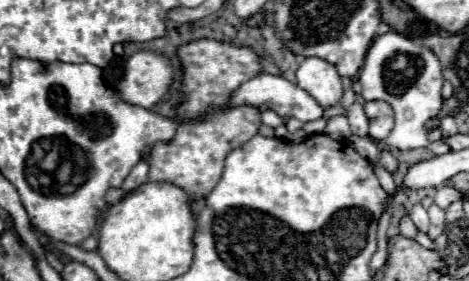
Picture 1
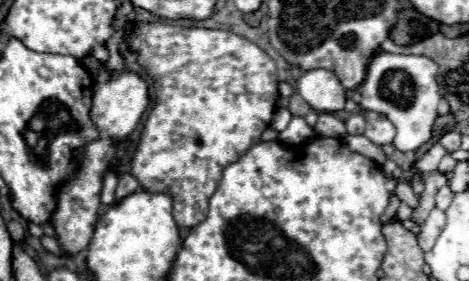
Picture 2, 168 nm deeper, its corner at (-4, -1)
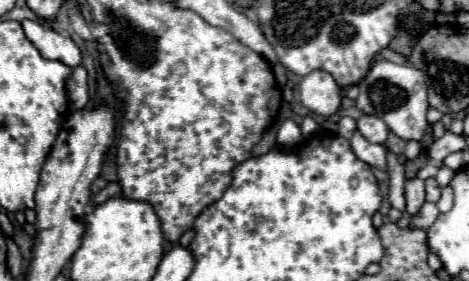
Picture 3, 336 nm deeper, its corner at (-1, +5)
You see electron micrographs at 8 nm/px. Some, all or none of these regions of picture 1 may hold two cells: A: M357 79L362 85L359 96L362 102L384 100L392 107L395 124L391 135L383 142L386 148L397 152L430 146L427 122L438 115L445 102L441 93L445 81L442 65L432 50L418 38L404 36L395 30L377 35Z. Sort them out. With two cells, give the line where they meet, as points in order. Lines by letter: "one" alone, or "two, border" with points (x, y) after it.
A: one

